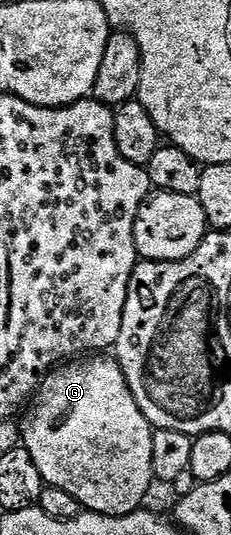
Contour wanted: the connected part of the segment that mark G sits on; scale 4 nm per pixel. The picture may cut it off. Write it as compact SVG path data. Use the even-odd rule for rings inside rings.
M87 356L54 367L44 374L21 418L21 445L33 456L44 483L77 496L84 511L109 516L125 516L144 505L143 497L153 483L152 433L153 427L140 412L123 369L111 356Z

